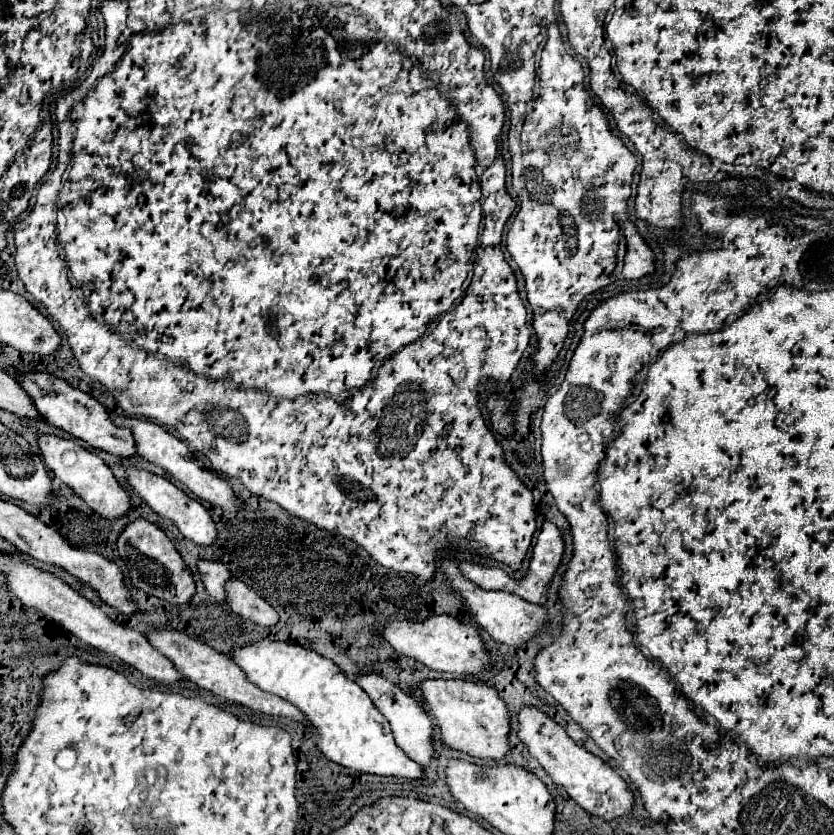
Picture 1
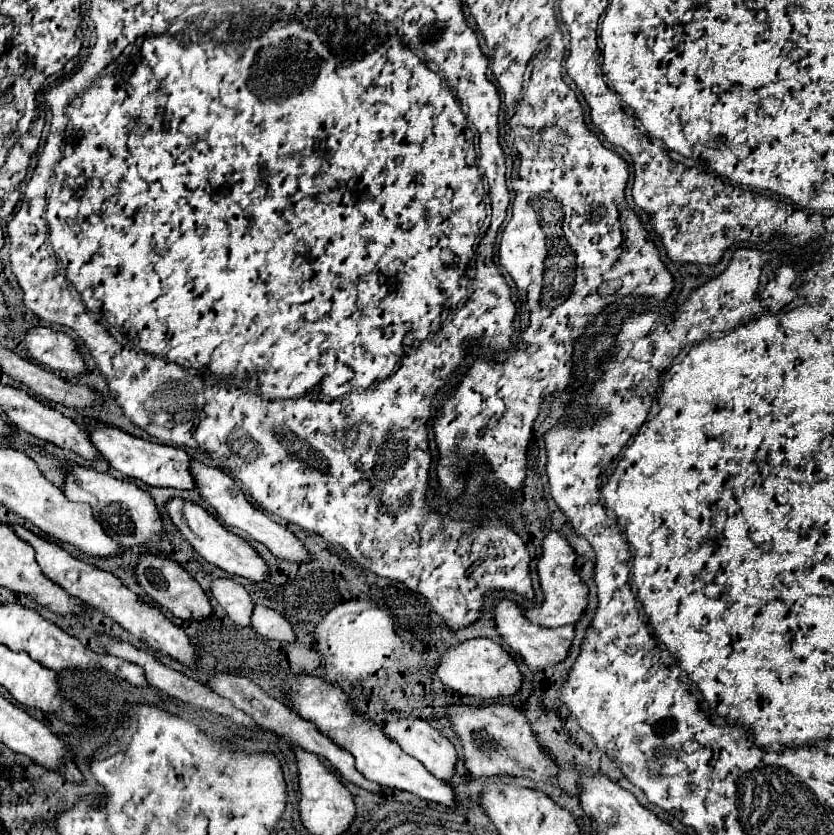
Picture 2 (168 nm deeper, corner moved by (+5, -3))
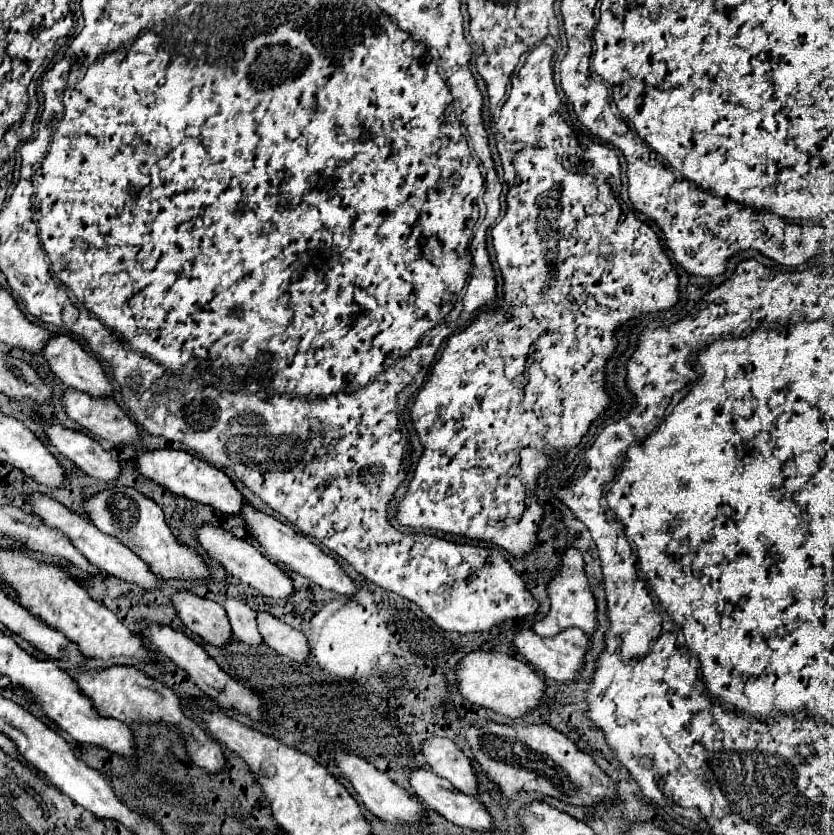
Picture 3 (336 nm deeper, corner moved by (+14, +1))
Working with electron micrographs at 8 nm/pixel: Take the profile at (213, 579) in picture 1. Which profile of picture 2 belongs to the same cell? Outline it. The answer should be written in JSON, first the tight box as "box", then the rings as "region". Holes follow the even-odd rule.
{"box":[211,579,253,627],"region":[[[217,579],[211,585],[213,597],[219,601],[219,605],[227,611],[229,619],[235,621],[241,627],[251,625],[251,613],[253,613],[253,601],[235,579]]]}

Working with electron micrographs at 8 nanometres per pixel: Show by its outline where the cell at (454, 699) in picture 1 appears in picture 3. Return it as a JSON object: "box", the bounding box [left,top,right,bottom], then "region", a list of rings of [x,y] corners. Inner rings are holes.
{"box":[466,719,614,807],"region":[[[486,719],[468,727],[466,741],[472,749],[474,761],[508,797],[516,791],[540,791],[564,803],[588,807],[614,795],[612,781],[592,761],[592,757],[582,753],[566,735],[554,731],[546,723],[508,725]]]}

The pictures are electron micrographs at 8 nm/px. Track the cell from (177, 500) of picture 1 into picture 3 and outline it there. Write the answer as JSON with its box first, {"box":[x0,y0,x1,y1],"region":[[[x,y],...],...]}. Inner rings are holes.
{"box":[194,525,292,599],"region":[[[200,525],[200,527],[194,529],[194,535],[196,535],[198,545],[208,553],[208,557],[214,563],[218,563],[220,567],[224,567],[230,575],[234,575],[236,579],[240,579],[242,583],[258,589],[260,593],[264,593],[266,597],[272,597],[272,599],[286,599],[292,593],[292,581],[290,581],[290,577],[286,577],[286,573],[276,563],[272,563],[270,559],[266,559],[248,541],[236,539],[232,533],[228,533],[222,527],[216,527],[216,525]]]}

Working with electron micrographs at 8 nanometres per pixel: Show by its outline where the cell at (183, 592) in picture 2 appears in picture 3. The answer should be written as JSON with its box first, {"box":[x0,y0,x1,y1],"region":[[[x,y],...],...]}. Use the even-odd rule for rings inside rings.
{"box":[172,591,230,645],"region":[[[178,591],[172,595],[172,605],[182,623],[206,643],[224,645],[230,641],[230,623],[220,603],[202,599],[192,591]]]}

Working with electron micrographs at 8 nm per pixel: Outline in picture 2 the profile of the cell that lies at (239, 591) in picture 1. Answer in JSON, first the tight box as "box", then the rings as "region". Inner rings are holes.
{"box":[251,605,297,645],"region":[[[261,605],[255,607],[253,617],[251,617],[251,625],[261,637],[267,637],[267,639],[273,639],[273,641],[279,641],[285,645],[291,645],[297,639],[289,621],[281,613],[261,607]]]}

